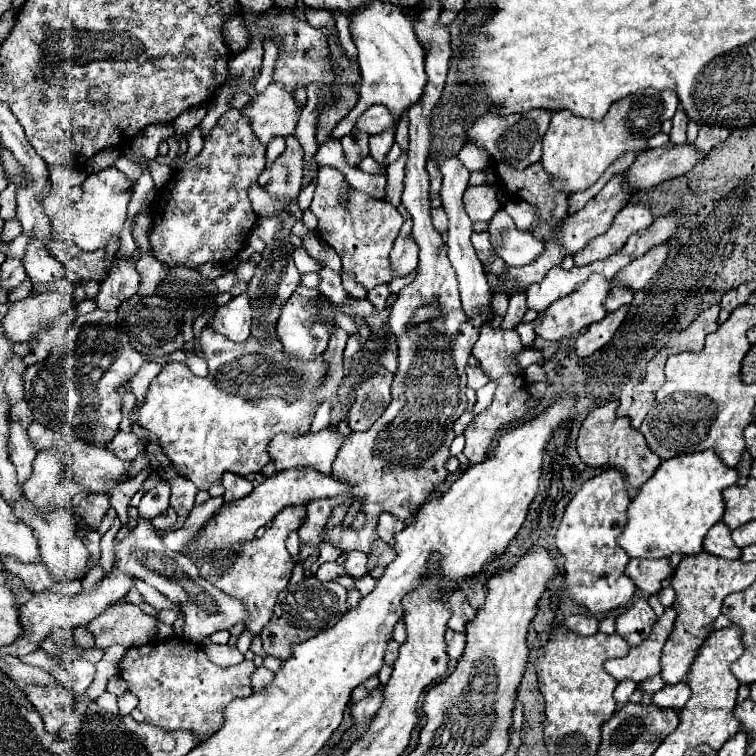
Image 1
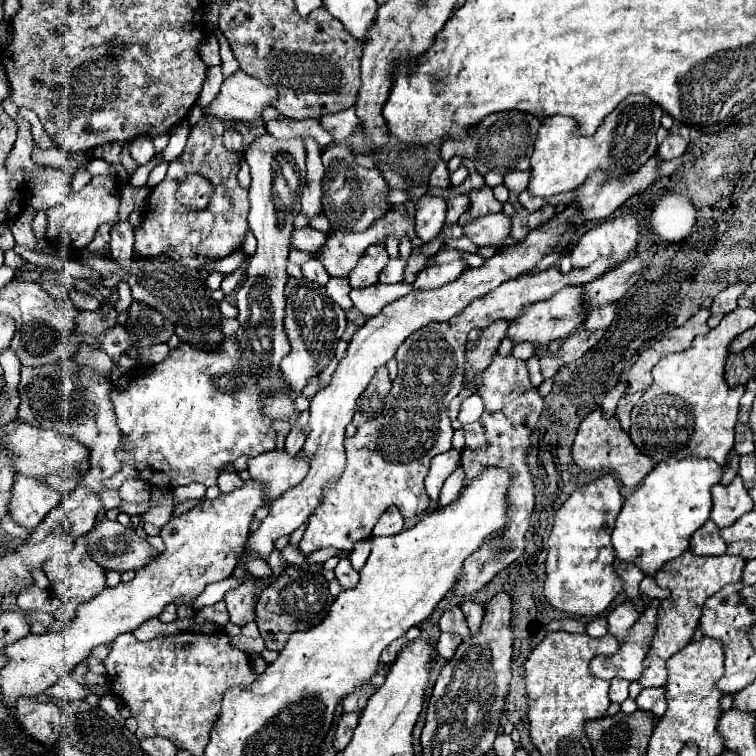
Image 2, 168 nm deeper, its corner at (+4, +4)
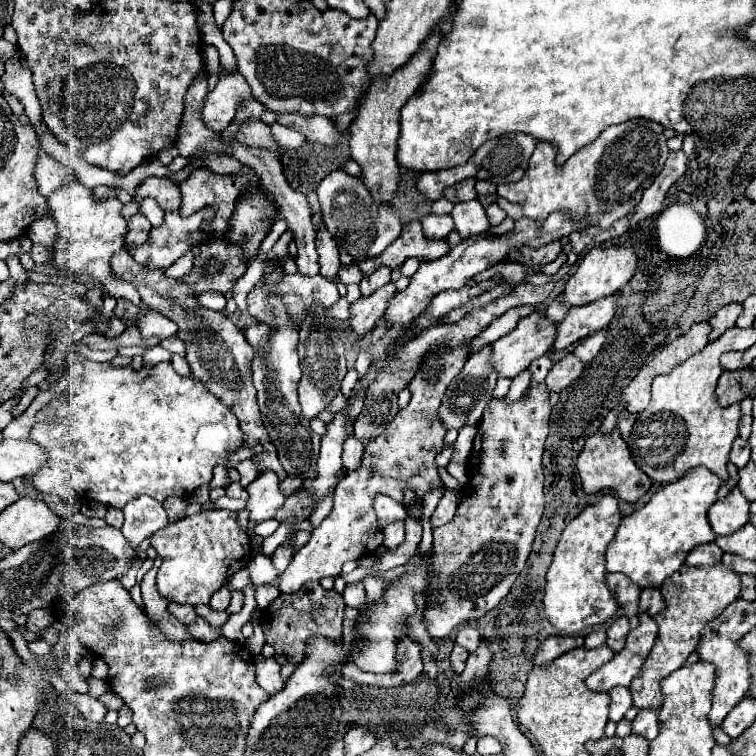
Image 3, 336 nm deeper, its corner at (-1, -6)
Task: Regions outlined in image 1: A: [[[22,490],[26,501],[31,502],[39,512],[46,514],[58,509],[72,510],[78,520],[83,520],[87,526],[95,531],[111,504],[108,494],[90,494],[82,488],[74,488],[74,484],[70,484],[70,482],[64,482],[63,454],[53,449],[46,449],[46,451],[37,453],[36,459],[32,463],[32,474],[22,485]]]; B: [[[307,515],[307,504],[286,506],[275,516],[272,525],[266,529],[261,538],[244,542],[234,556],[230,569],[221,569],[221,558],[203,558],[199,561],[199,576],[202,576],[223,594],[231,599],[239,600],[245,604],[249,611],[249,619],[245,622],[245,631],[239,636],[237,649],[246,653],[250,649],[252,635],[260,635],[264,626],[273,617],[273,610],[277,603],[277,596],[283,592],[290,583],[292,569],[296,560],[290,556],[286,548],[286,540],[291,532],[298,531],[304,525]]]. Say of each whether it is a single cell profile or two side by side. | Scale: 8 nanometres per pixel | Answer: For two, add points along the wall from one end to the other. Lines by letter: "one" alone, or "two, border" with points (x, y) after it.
A: one
B: one

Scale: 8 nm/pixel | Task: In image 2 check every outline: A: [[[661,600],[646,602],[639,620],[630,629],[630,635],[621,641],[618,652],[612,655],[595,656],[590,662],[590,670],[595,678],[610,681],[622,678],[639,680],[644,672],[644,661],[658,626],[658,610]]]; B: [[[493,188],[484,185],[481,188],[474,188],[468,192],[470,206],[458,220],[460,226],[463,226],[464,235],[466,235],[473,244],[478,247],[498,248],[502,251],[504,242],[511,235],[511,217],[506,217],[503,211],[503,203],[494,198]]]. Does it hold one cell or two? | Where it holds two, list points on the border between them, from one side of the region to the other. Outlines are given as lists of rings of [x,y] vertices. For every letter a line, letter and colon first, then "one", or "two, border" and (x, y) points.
A: one
B: two, border (502, 211), (486, 213), (462, 225)

